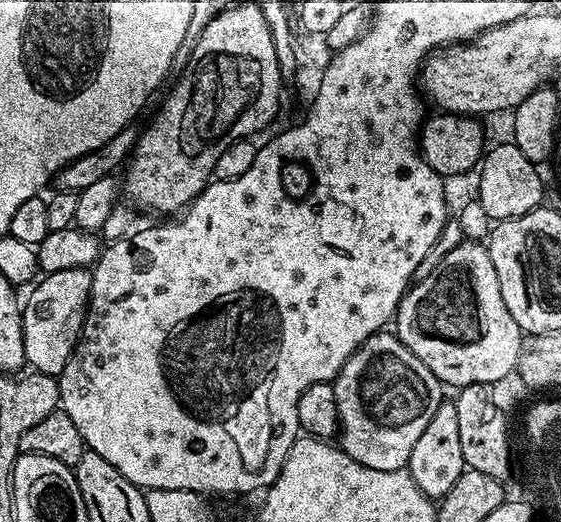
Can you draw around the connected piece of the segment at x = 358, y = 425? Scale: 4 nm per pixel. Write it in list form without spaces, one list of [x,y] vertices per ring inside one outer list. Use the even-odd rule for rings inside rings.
[[[379,332],[374,334],[340,368],[333,380],[334,399],[338,409],[338,429],[340,431],[340,448],[352,460],[364,464],[368,468],[376,468],[380,472],[403,469],[412,456],[412,448],[416,448],[416,440],[420,440],[432,416],[442,407],[444,401],[444,383],[432,373],[398,339],[397,333]]]

